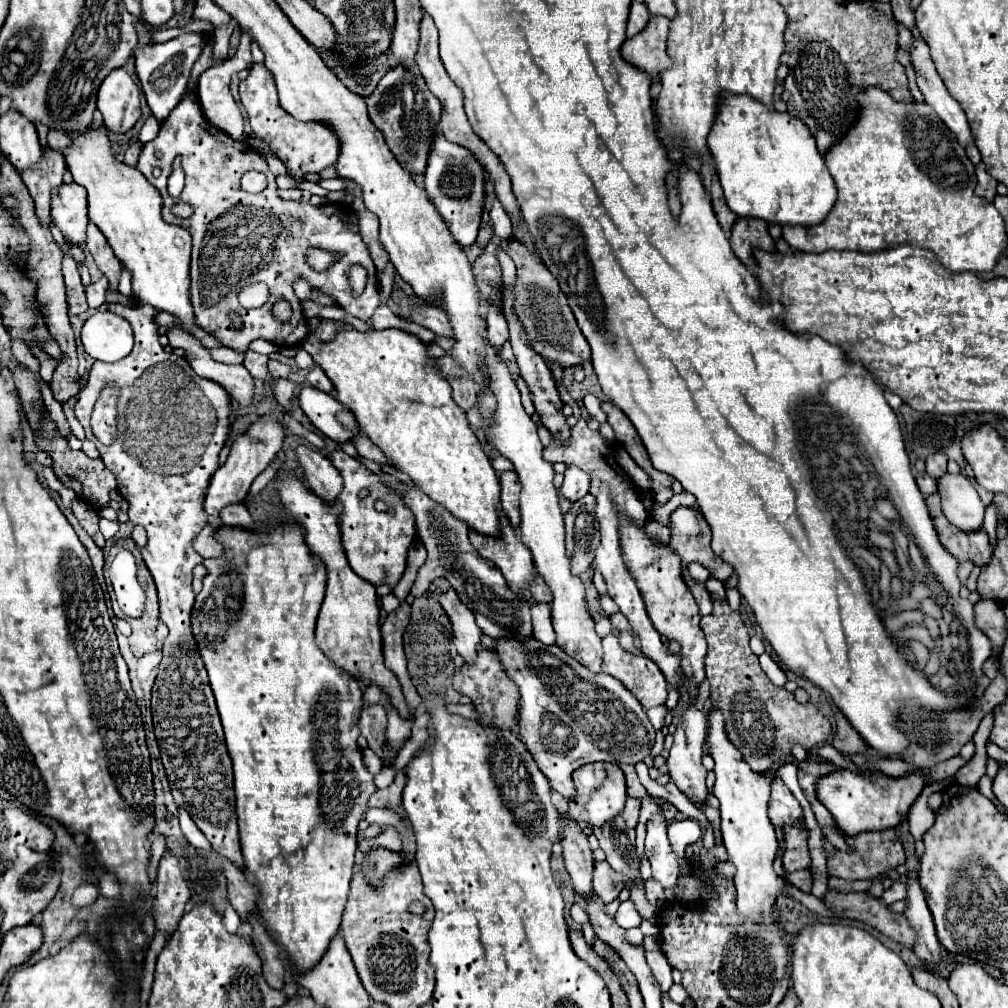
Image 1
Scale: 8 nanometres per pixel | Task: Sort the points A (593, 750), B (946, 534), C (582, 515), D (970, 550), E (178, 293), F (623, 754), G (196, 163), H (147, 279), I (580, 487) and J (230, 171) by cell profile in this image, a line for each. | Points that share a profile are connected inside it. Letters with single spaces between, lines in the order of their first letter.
A F
B D
C
E H
G J
I

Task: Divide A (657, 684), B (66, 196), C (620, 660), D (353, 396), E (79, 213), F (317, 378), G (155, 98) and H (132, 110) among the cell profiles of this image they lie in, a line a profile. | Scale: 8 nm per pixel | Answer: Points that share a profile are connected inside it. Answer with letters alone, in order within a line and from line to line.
A C
B E
D
F
G
H

